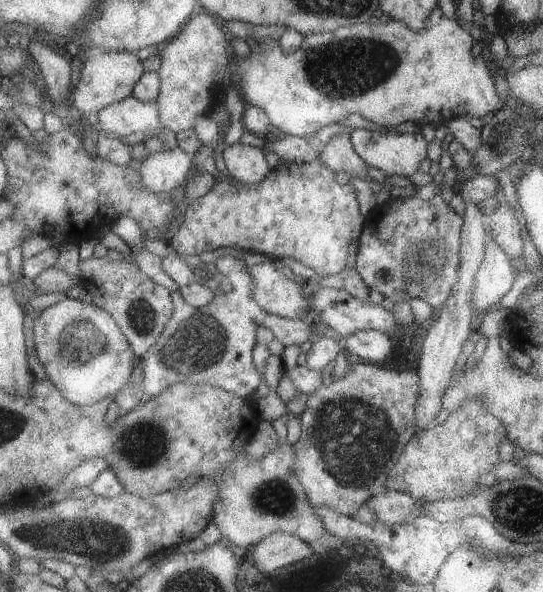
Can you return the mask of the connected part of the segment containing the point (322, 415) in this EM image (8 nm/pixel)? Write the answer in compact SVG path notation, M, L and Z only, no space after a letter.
M369 362L351 365L341 381L331 385L325 382L317 391L308 394L306 406L300 414L301 436L293 444L296 460L292 470L304 485L311 505L327 506L340 514L352 516L361 505L386 490L389 474L400 460L405 446L421 431L418 409L423 392L424 386L417 372Z

